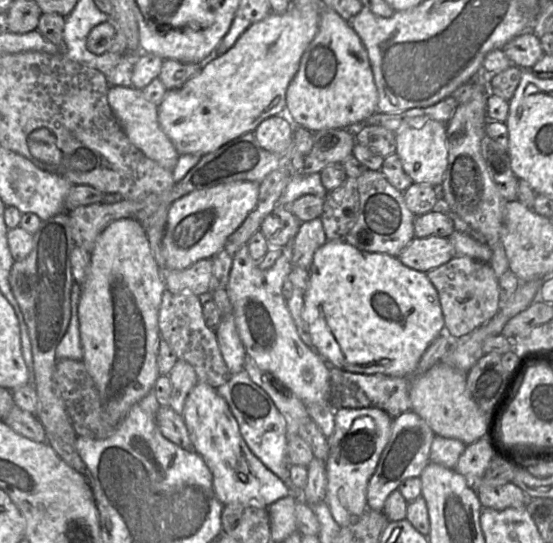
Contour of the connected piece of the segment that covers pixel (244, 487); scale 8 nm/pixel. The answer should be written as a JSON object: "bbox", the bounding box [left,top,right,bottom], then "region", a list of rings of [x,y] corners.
{"bbox":[182,382,290,507],"region":[[[197,382],[185,401],[182,417],[194,451],[210,469],[215,495],[224,506],[239,503],[268,507],[290,494],[286,484],[249,449],[240,433],[237,420],[216,388]]]}

